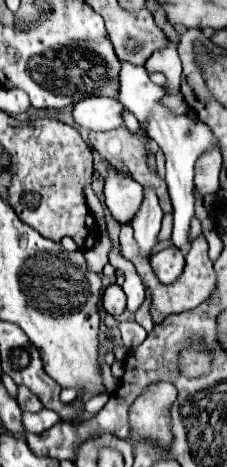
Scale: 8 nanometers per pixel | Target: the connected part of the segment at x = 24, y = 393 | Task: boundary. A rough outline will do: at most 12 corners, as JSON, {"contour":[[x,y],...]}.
{"contour":[[19,386],[21,410],[41,412],[41,400],[25,386]]}

